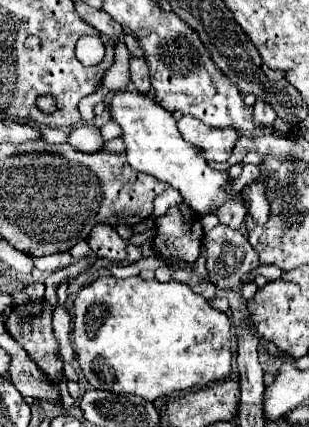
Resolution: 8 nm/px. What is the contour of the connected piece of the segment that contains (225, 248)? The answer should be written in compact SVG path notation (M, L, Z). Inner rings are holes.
M217 224L205 234L203 244L207 246L209 282L219 290L237 288L241 276L259 266L259 256L243 232L231 230L229 226Z

